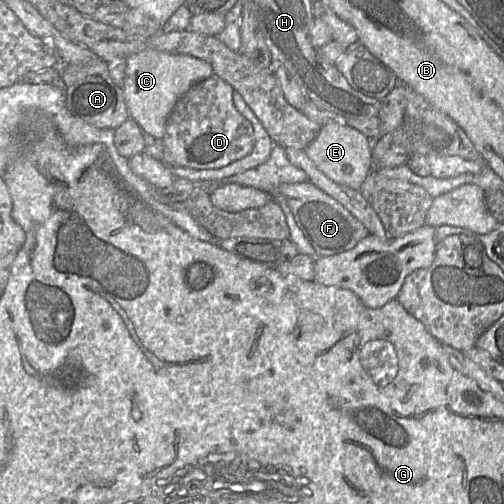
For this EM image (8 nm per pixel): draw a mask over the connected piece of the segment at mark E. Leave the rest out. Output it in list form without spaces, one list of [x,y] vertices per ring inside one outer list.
[[[330,122],[322,125],[316,138],[305,150],[316,167],[328,178],[342,186],[359,190],[373,170],[372,144],[369,138],[346,122]]]

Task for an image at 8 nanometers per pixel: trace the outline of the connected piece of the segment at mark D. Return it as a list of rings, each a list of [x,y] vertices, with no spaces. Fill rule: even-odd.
[[[216,75],[195,84],[175,104],[162,138],[164,154],[162,162],[169,167],[192,169],[216,169],[247,156],[254,146],[254,131],[251,123],[240,114],[233,103],[234,89]]]

